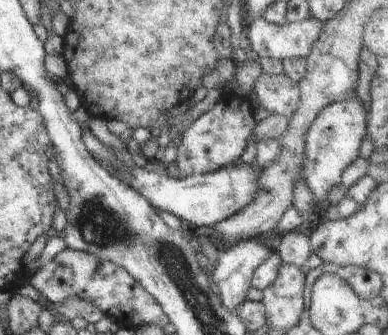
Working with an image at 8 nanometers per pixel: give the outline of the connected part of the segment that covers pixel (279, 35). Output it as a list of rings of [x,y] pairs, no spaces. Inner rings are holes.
[[[255,17],[247,22],[245,30],[247,41],[259,58],[275,58],[281,62],[287,58],[306,58],[321,37],[323,25],[315,17],[283,25]]]

